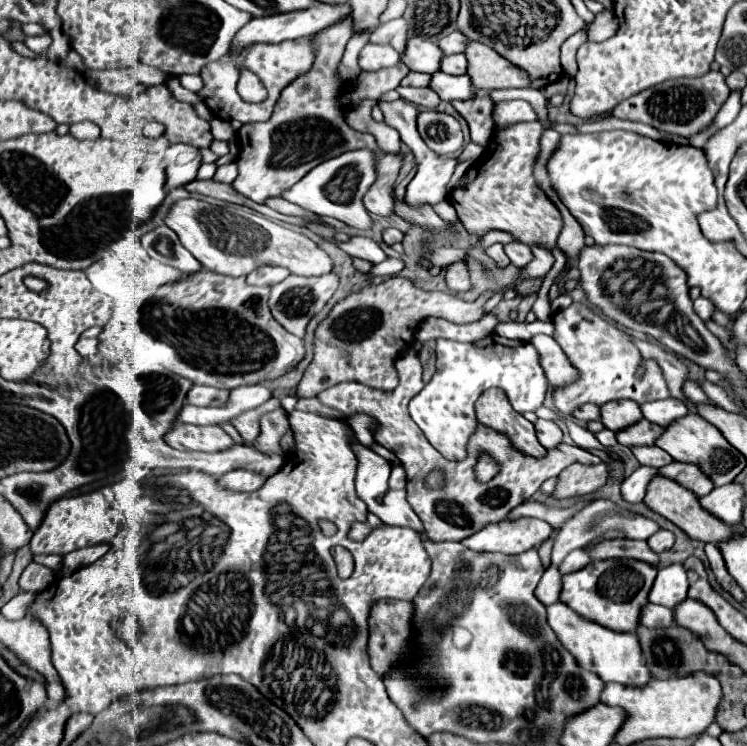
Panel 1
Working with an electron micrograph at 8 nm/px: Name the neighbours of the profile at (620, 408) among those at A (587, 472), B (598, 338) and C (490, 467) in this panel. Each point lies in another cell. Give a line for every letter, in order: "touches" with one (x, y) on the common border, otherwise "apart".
A: apart
B: touches (621, 399)
C: apart

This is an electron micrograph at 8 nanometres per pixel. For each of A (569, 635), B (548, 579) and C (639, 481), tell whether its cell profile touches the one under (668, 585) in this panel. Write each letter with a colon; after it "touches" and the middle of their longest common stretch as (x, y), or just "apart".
A: apart
B: apart
C: apart

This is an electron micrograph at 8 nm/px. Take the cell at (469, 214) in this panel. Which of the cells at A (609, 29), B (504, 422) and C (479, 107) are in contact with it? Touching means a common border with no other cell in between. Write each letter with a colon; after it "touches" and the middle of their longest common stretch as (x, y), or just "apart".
A: apart
B: apart
C: touches (491, 137)

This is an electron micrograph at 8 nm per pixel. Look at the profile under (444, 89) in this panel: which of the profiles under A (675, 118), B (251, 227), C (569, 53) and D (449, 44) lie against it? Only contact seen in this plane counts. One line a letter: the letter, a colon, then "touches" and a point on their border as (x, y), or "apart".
A: apart
B: apart
C: apart
D: apart

